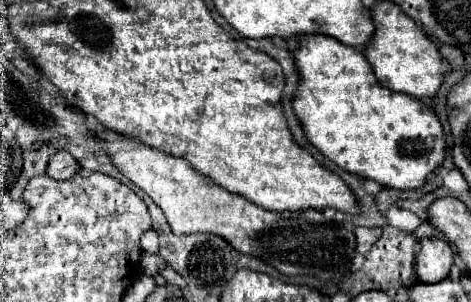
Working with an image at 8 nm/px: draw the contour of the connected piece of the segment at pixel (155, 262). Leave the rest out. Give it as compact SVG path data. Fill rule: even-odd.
M144 254L142 256L142 270L144 270L144 274L148 274L148 276L156 276L162 268L166 268L166 262L158 256L158 254Z

